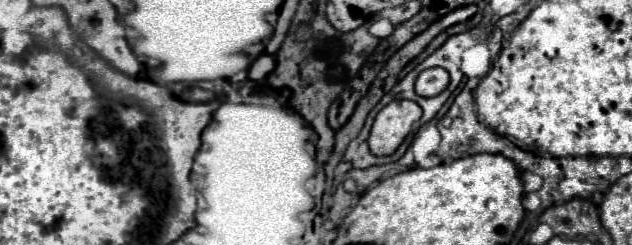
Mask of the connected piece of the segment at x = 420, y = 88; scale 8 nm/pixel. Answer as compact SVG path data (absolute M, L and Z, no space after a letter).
M428 68L416 80L416 94L418 96L438 96L450 84L450 74L444 68Z

